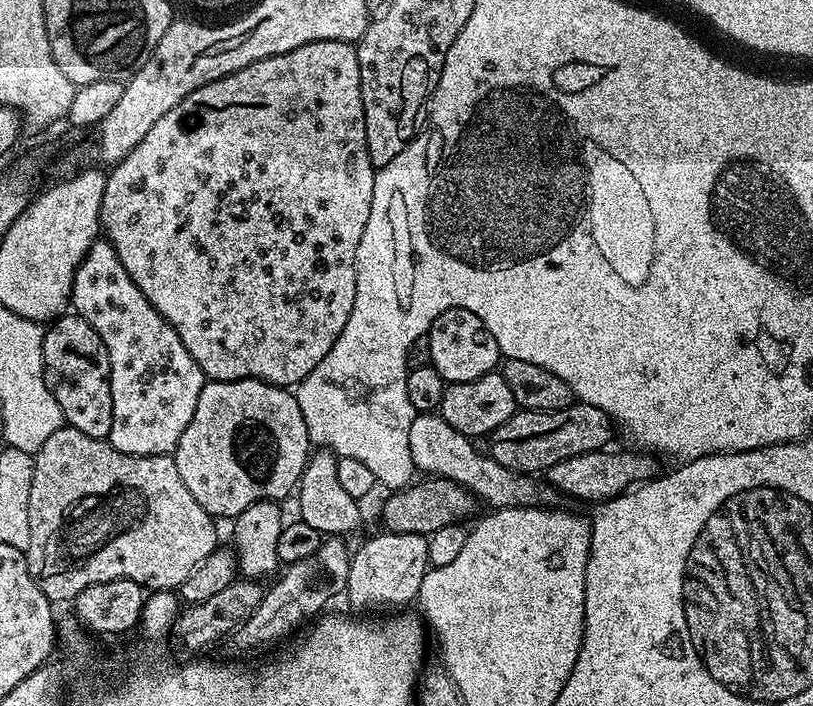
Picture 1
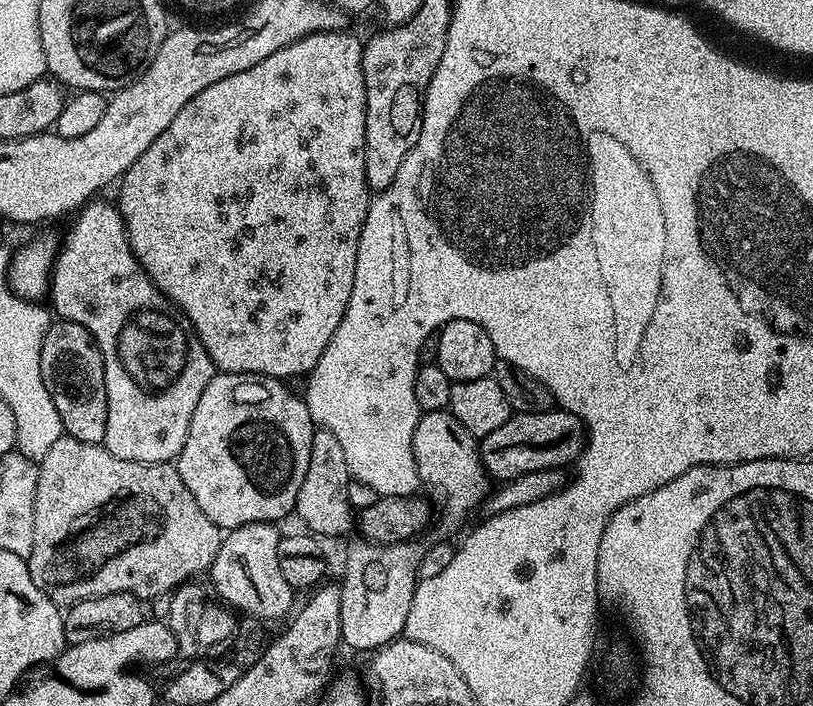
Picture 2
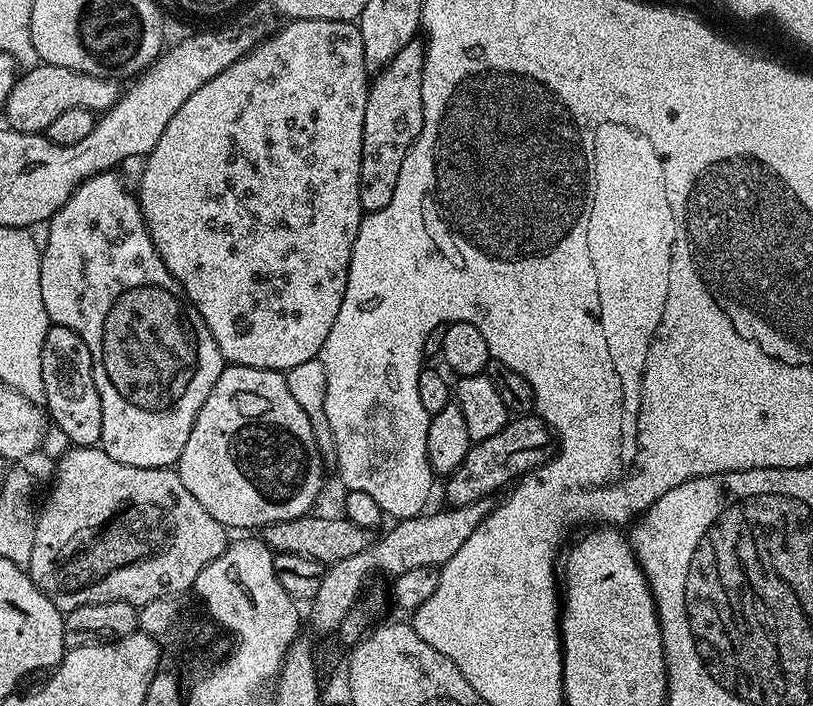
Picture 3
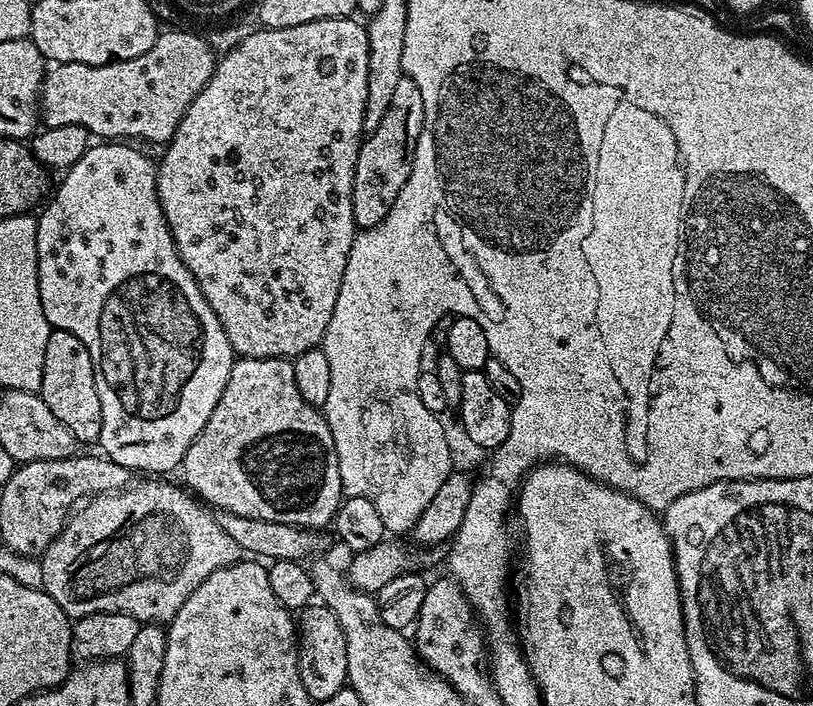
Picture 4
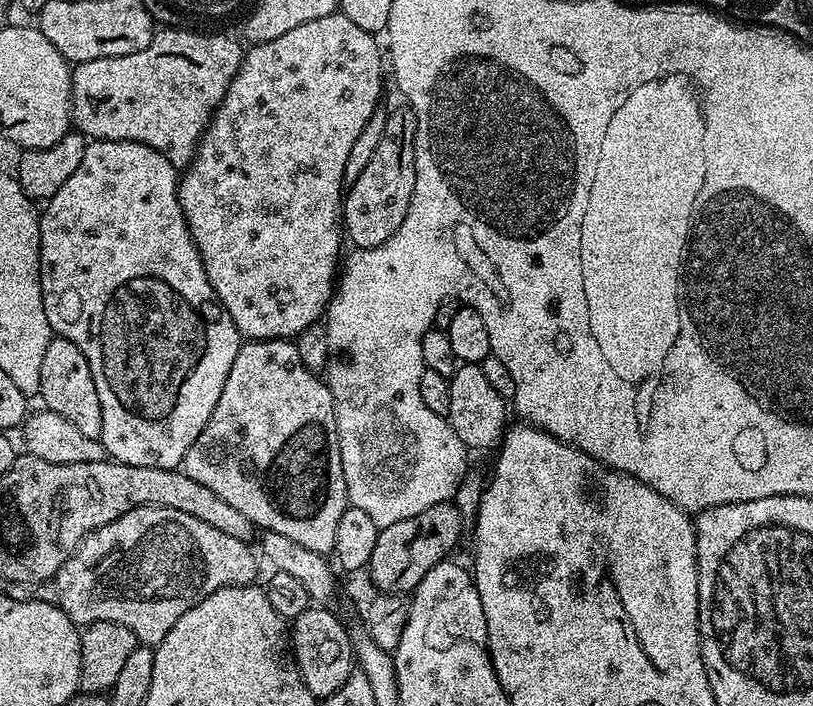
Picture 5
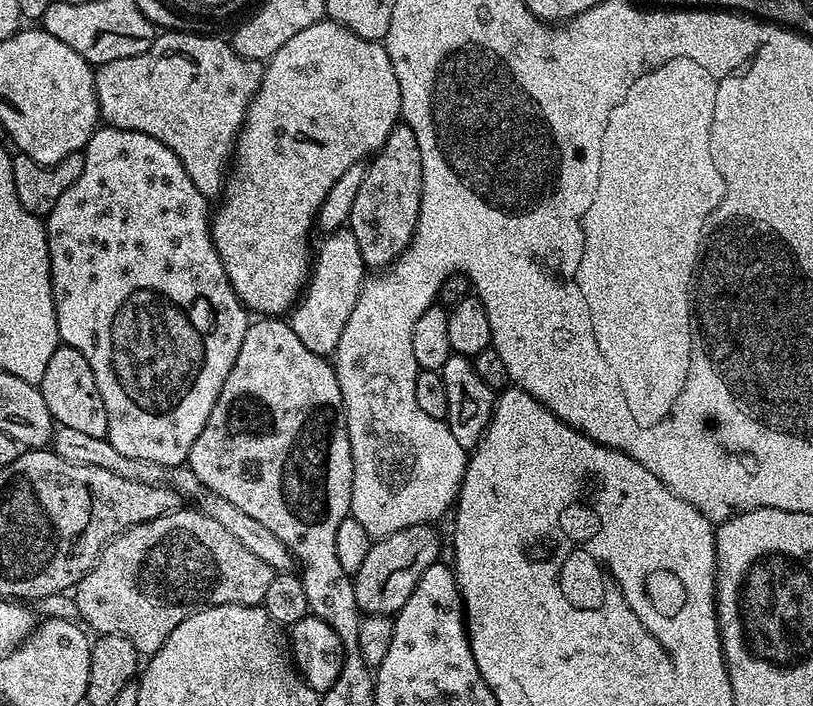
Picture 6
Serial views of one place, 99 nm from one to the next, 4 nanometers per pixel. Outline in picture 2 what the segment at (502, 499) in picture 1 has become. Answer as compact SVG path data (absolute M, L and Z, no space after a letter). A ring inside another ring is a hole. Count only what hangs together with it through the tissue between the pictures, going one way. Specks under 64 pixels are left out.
M444 409L421 415L414 430L412 450L421 483L438 488L446 496L442 514L429 531L429 541L449 543L463 533L462 522L467 518L468 510L477 509L490 490L490 478L481 464L479 441L452 412Z

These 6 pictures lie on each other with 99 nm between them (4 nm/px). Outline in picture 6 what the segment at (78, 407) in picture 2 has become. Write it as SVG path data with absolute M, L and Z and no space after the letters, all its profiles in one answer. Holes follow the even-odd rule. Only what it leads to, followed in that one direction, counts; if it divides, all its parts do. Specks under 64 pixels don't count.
M61 343L46 365L46 374L42 374L38 387L42 398L46 398L46 410L50 410L53 421L59 427L79 430L89 438L107 437L106 406L102 402L102 394L98 394L98 382L94 382L94 370L90 370L90 362L86 362L78 350Z

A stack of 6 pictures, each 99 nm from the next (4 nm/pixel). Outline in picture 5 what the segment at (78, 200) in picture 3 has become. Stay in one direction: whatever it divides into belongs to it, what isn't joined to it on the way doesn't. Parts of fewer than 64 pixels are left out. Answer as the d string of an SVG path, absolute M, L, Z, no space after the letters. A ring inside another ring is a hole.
M92 140L86 154L82 154L78 170L74 170L74 174L62 182L62 190L48 199L40 212L40 289L46 318L53 333L74 342L74 346L86 354L86 362L90 362L98 402L102 402L102 434L99 441L104 445L105 453L117 464L180 468L190 446L194 446L198 434L202 434L210 414L214 414L214 406L218 406L218 398L222 398L222 386L226 386L226 378L230 378L230 366L234 366L234 358L238 358L240 353L240 331L210 286L206 266L198 254L198 246L182 214L180 200L176 197L177 187L178 169L158 150L129 140Z

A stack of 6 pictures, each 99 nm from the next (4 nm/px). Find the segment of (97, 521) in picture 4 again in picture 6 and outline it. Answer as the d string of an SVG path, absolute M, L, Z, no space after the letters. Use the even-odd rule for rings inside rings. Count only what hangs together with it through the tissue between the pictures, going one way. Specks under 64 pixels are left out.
M173 510L162 518L142 522L115 536L96 560L95 566L80 579L74 589L74 597L80 611L80 620L93 633L109 636L118 634L136 648L137 653L157 652L170 638L174 626L190 614L213 604L263 605L266 590L274 575L270 566L262 562L251 550L246 550L234 534L230 534L222 522L214 522L205 512Z

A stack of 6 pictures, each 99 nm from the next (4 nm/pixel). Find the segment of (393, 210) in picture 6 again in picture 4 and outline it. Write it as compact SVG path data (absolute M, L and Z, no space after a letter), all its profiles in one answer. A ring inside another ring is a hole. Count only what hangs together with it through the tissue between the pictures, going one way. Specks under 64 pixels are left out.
M402 79L394 89L390 101L390 110L378 122L378 128L367 133L361 139L358 150L358 162L352 187L352 211L357 229L373 228L390 214L390 206L394 206L394 198L402 186L406 186L406 178L410 178L412 159L418 138L424 125L424 107L422 106L422 90L413 80Z

